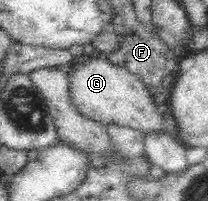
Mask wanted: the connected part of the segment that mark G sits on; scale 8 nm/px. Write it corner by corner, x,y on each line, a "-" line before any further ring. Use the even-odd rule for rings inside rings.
94,54
91,57
82,56
64,69
69,80
69,101
86,118
102,125
125,125
142,134
167,130
163,116
157,114
151,92
126,67
115,65
100,54

